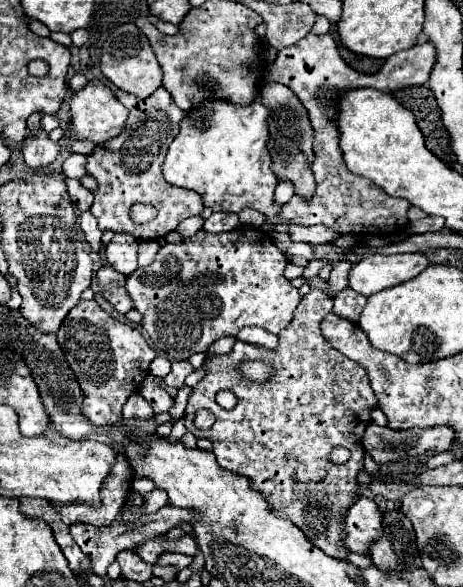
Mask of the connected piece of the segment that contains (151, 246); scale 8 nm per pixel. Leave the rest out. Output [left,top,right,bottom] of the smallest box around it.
[138,241,159,267]

